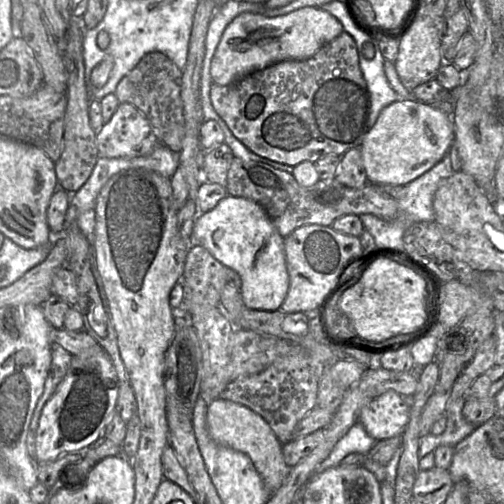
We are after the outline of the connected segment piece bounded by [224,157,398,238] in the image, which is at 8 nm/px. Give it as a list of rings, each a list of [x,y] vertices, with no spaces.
[[[234,157],[230,163],[224,188],[230,196],[246,198],[262,206],[277,232],[283,238],[286,238],[295,229],[304,225],[331,226],[337,218],[344,215],[372,214],[388,221],[393,219],[398,212],[397,200],[386,194],[379,185],[367,183],[362,188],[354,189],[333,179],[328,181],[319,180],[313,186],[302,187],[290,173],[260,162],[245,162],[237,157]]]

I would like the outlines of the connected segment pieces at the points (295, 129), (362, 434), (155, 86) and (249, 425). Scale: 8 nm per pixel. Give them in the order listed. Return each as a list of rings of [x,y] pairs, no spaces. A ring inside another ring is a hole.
[[[345,31],[307,60],[282,61],[250,73],[230,85],[212,84],[210,100],[232,134],[250,151],[292,167],[303,161],[316,163],[326,155],[342,156],[350,149],[359,148],[370,130],[369,92],[359,66],[356,43]]]
[[[356,422],[338,441],[326,460],[318,466],[316,473],[339,466],[351,453],[367,454],[375,443],[376,440],[366,432],[363,425]]]
[[[152,52],[144,56],[137,66],[118,84],[114,93],[120,103],[130,103],[149,121],[160,143],[179,153],[185,133],[185,119],[181,99],[183,71],[165,54]]]
[[[215,399],[208,404],[206,414],[210,436],[218,444],[233,448],[248,455],[271,495],[285,482],[290,467],[285,463],[282,444],[269,424],[250,408],[226,399]]]

